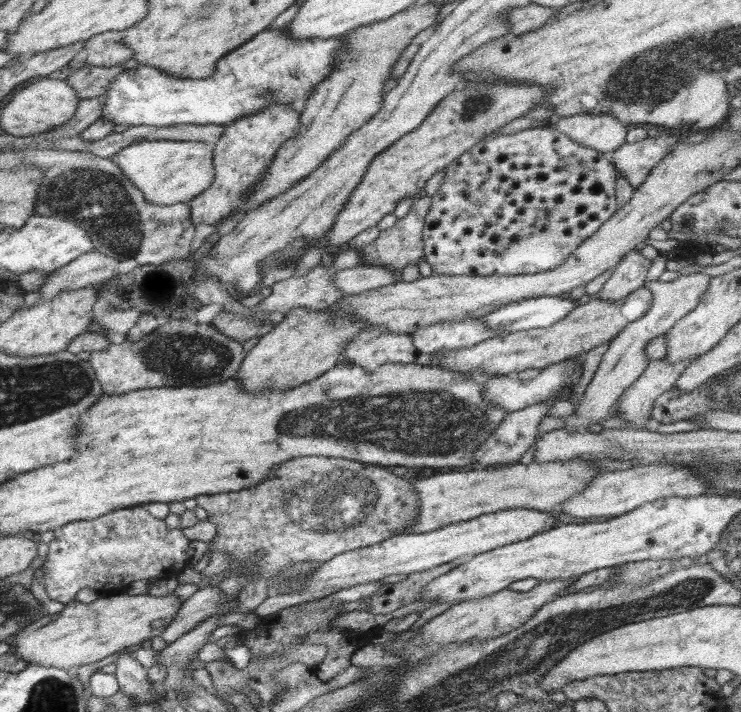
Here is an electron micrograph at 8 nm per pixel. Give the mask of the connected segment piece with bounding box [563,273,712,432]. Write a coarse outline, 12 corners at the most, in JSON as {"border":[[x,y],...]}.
{"border":[[710,279],[648,281],[653,301],[613,339],[564,430],[613,417],[644,372],[646,344],[700,302]]}

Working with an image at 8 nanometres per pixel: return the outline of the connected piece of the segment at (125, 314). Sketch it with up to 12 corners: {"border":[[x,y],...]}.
{"border":[[103,296],[92,308],[92,322],[103,333],[122,333],[136,324],[135,308],[110,312]]}

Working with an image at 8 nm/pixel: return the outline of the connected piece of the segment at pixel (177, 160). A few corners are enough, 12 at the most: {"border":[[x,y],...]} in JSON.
{"border":[[144,140],[114,160],[160,206],[188,203],[215,177],[212,146]]}

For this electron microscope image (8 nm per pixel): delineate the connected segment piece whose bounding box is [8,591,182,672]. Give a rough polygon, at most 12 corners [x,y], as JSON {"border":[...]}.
{"border":[[125,591],[72,600],[8,652],[72,672],[161,636],[181,604]]}

